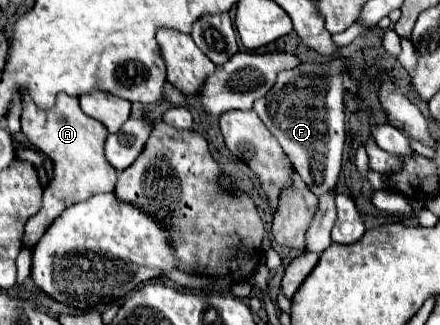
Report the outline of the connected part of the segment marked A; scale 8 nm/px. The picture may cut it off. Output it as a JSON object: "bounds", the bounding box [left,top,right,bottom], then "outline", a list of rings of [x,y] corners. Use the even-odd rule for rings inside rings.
{"bounds":[22,89,118,245],"outline":[[[26,89],[22,93],[24,93],[22,95],[22,103],[24,103],[22,133],[28,137],[28,141],[36,149],[46,153],[54,161],[54,177],[48,183],[48,187],[44,189],[42,207],[36,215],[32,215],[32,219],[28,219],[28,227],[26,227],[26,235],[24,235],[26,245],[36,245],[38,239],[44,235],[46,227],[56,217],[60,217],[66,207],[86,201],[88,197],[92,197],[96,193],[114,191],[118,171],[114,167],[108,167],[108,161],[104,159],[104,139],[108,135],[106,127],[100,121],[90,119],[88,115],[82,113],[82,109],[78,105],[78,97],[70,97],[70,95],[62,93],[56,99],[54,107],[40,109],[32,101],[32,97]]]}

